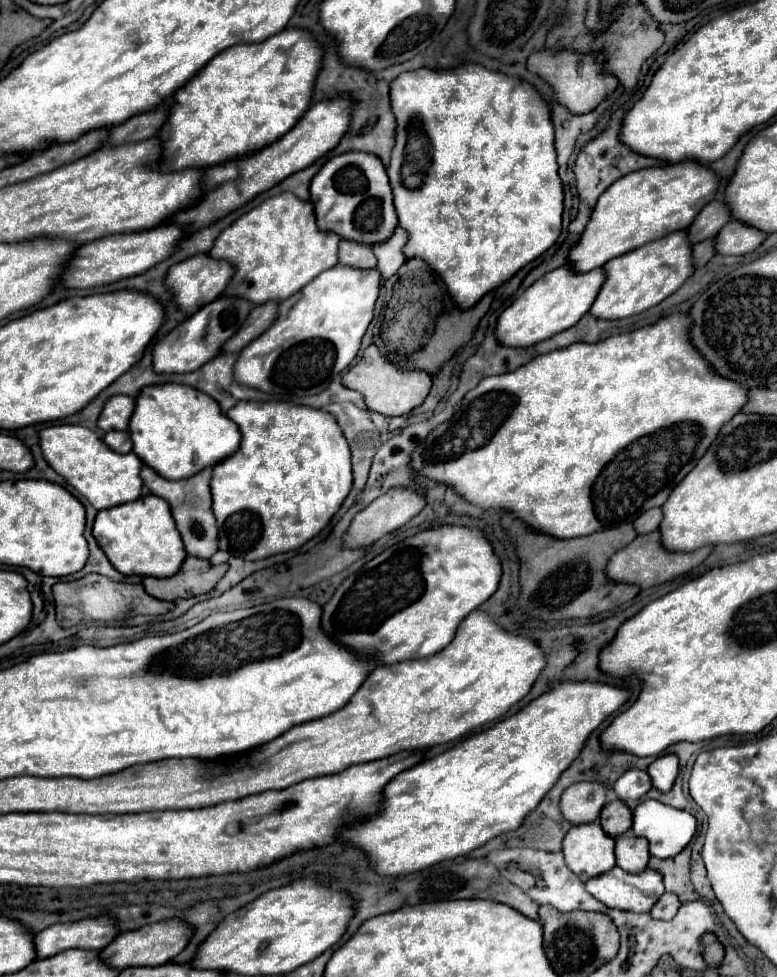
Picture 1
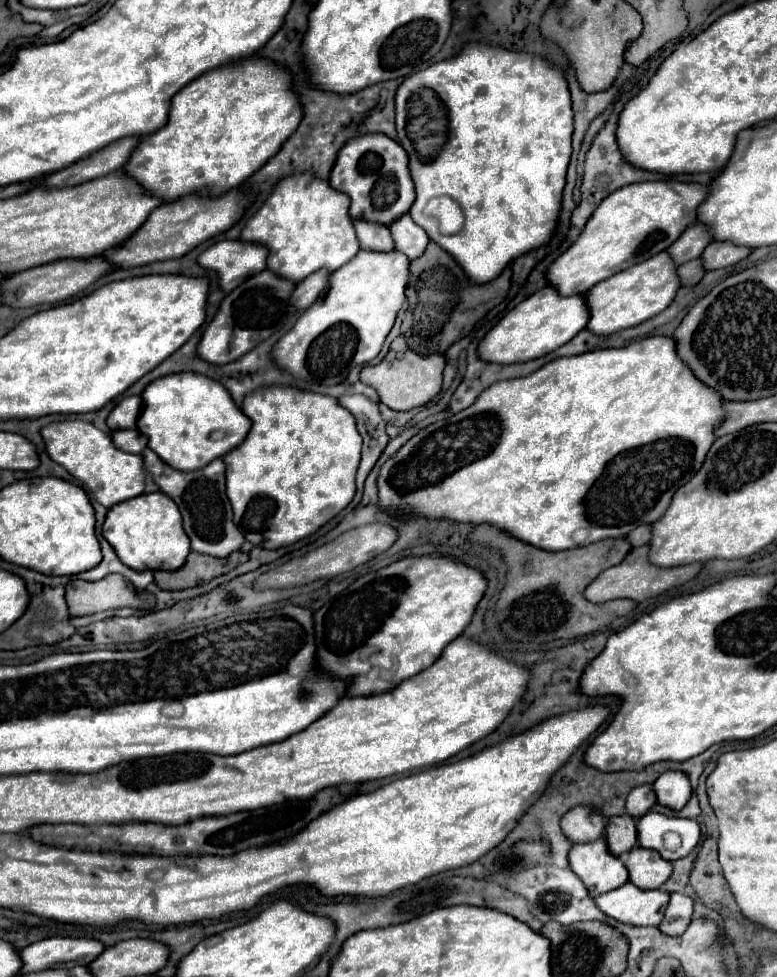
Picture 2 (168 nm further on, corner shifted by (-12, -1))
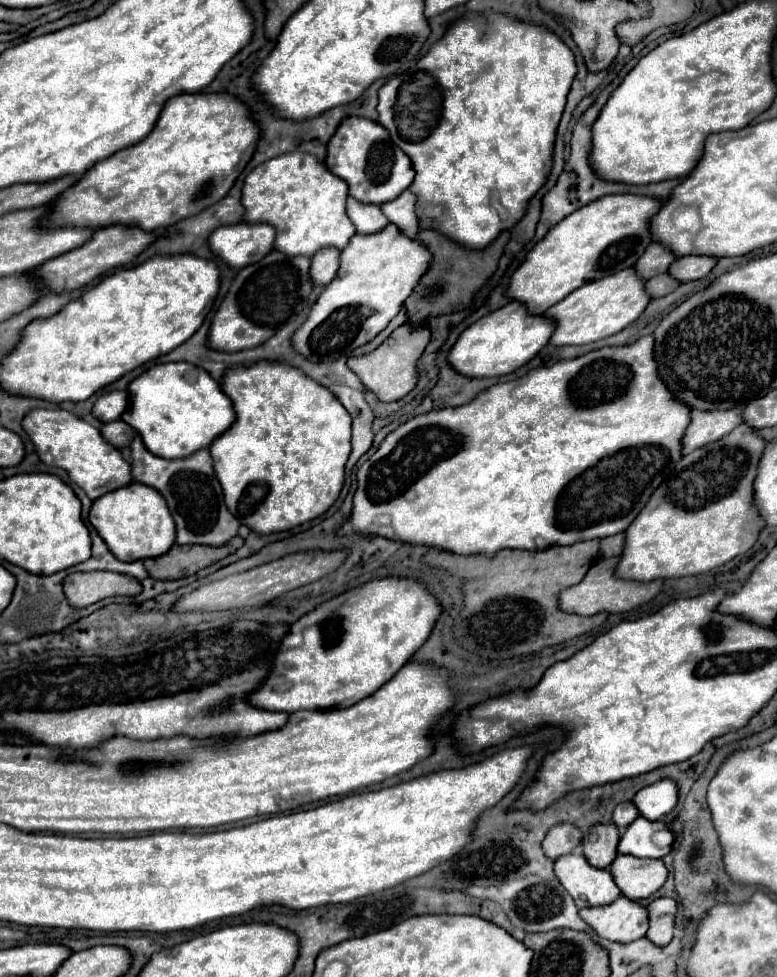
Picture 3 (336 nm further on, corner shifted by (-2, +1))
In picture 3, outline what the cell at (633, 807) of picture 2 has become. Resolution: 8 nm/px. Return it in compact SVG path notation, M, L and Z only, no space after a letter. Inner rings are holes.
M624 801L624 803L618 803L618 805L616 805L612 821L614 821L620 829L624 829L624 827L628 827L636 817L638 817L636 805L634 805L632 801Z

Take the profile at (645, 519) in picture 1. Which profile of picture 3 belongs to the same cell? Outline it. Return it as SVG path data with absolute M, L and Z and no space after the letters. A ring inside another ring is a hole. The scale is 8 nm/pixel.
M618 533L618 535L612 535L612 537L606 537L600 541L600 557L616 557L622 553L624 549L624 541L626 541L626 535L624 533Z

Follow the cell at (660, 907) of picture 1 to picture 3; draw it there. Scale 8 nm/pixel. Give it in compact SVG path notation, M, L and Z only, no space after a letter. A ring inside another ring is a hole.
M672 897L654 899L654 901L648 905L650 929L648 929L646 937L648 937L654 945L666 945L666 943L672 939L676 911L678 911L678 903L676 903Z

